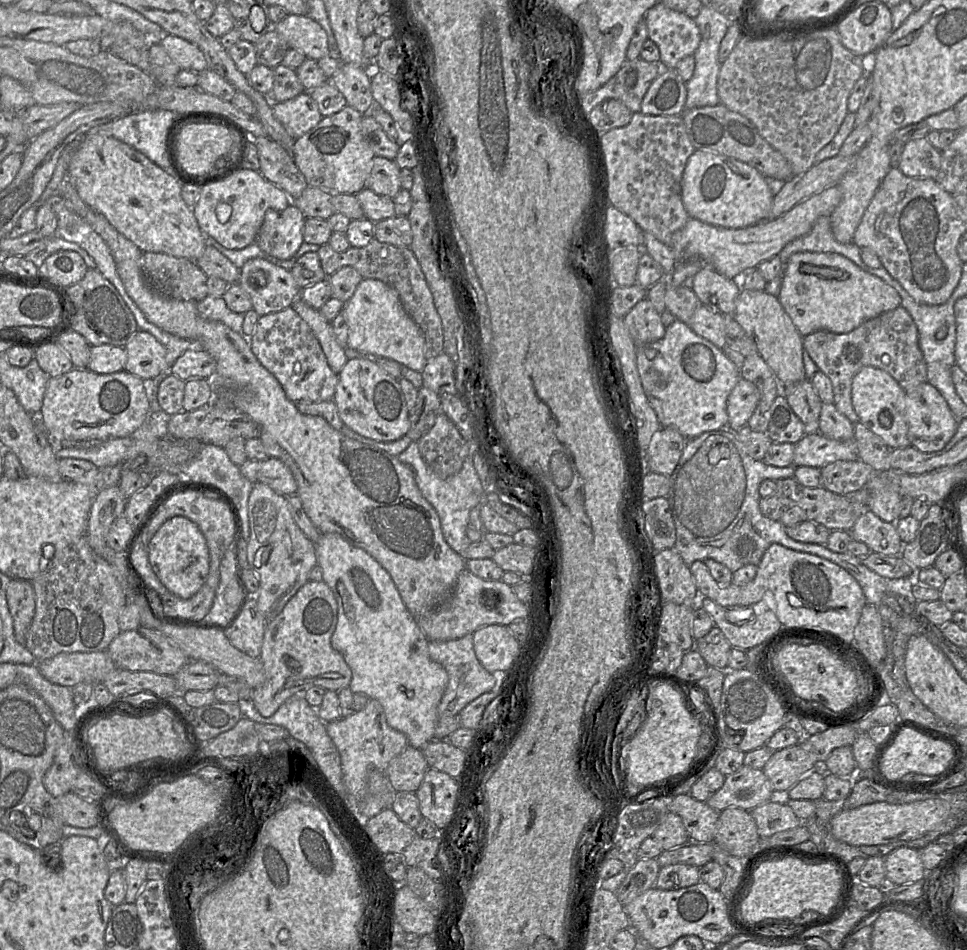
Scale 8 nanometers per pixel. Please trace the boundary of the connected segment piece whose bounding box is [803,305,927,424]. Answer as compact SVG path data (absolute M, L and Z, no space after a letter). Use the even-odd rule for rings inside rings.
M901 305L894 310L865 321L849 333L837 334L818 330L803 337L804 349L832 383L836 409L853 424L859 418L852 404L852 380L863 367L879 368L891 375L904 390L927 382L926 364L919 348L917 327Z

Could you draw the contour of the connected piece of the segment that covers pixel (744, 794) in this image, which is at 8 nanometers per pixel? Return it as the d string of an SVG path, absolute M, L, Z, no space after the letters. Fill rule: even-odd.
M743 765L738 771L725 776L723 786L706 803L717 811L740 807L751 811L776 797L762 769Z

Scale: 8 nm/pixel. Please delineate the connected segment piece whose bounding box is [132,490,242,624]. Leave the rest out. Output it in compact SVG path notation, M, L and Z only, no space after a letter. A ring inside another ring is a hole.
M181 490L174 493L160 507L152 522L137 540L132 553L132 563L139 573L145 574L146 569L157 578L149 562L149 544L162 524L174 516L184 516L199 527L209 548L210 567L207 579L201 589L188 599L173 595L159 582L157 591L161 597L164 611L168 615L205 619L225 624L237 611L242 593L236 578L236 563L232 552L233 515L229 506L222 499L195 490Z

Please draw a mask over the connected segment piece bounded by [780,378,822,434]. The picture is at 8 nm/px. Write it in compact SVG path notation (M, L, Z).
M807 378L792 385L781 386L780 394L784 395L792 410L801 419L805 433L818 433L822 403L812 381Z

